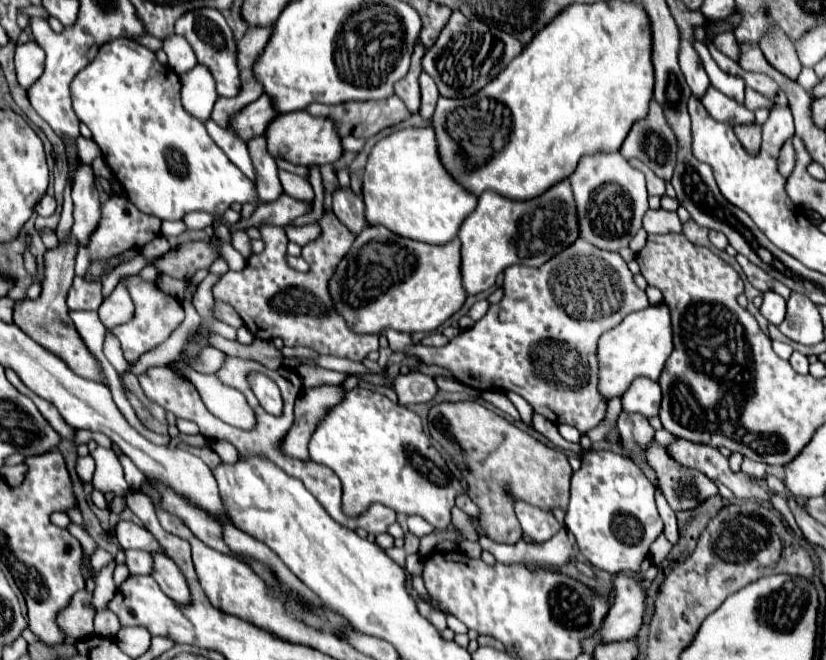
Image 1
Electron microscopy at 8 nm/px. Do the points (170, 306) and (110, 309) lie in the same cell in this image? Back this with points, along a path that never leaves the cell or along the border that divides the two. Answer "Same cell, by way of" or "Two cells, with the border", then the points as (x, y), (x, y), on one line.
Two cells, with the border (110, 331), (111, 328), (131, 320), (132, 313), (134, 313), (134, 304), (128, 292), (124, 289), (124, 283), (121, 282)

